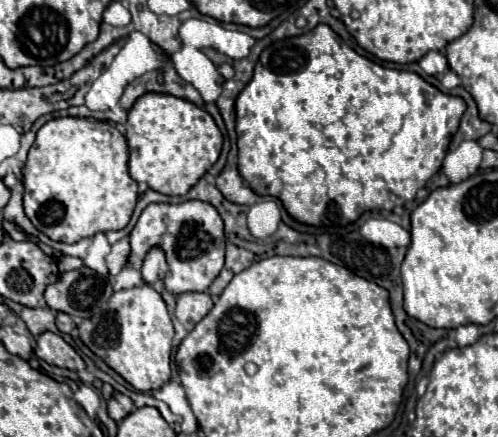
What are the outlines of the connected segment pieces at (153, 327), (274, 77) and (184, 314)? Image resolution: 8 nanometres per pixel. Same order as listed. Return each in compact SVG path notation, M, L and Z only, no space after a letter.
M148 283L114 291L100 315L92 315L78 325L84 345L122 375L138 391L160 389L170 379L170 351L174 325L162 295Z
M318 25L310 33L288 37L282 41L276 41L268 45L254 67L254 75L250 83L242 89L242 93L235 99L236 133L238 136L238 164L237 168L244 181L258 193L258 195L270 195L278 197L286 211L308 225L350 225L356 221L364 211L372 209L394 209L404 205L406 201L412 201L416 197L416 191L426 185L426 181L436 175L442 167L444 155L450 145L450 137L458 131L460 117L466 111L466 103L462 97L446 95L438 91L434 85L424 81L418 73L410 71L398 71L390 67L382 67L362 55L358 55L352 47L342 43L338 35L328 25Z
M180 293L174 315L190 331L196 325L196 321L208 315L212 305L214 303L208 293Z

